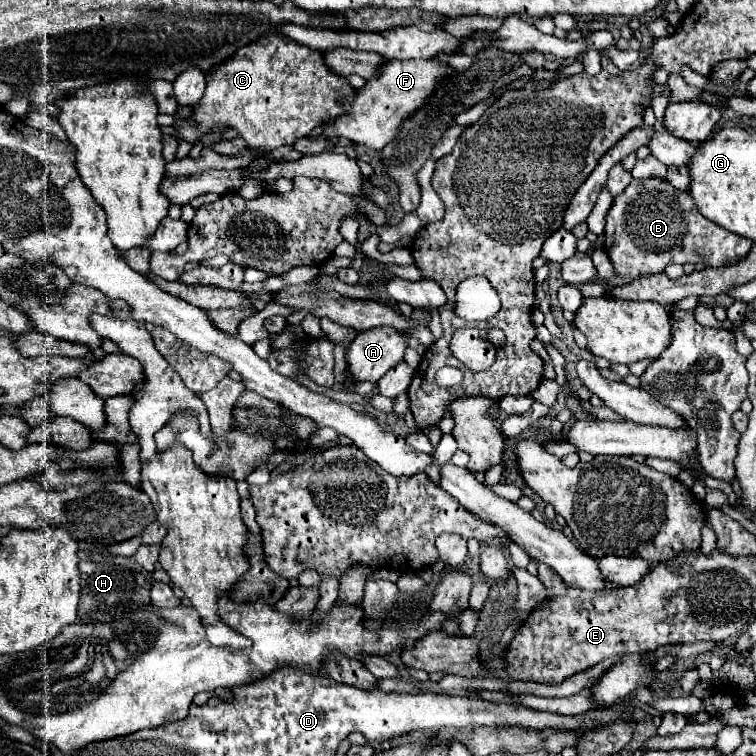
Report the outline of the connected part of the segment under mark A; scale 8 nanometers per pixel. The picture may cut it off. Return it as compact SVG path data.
M373 328L357 332L351 340L345 360L347 372L357 382L379 382L393 364L403 360L407 340L393 328Z

